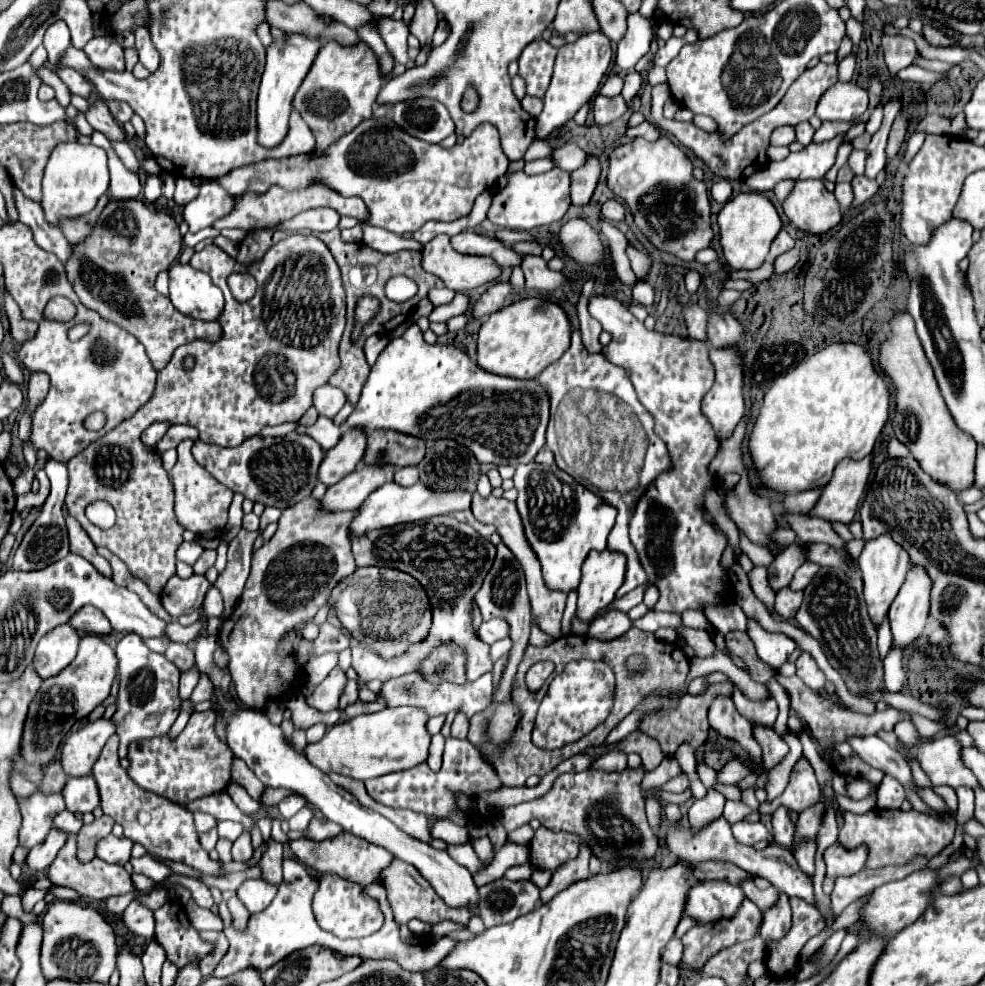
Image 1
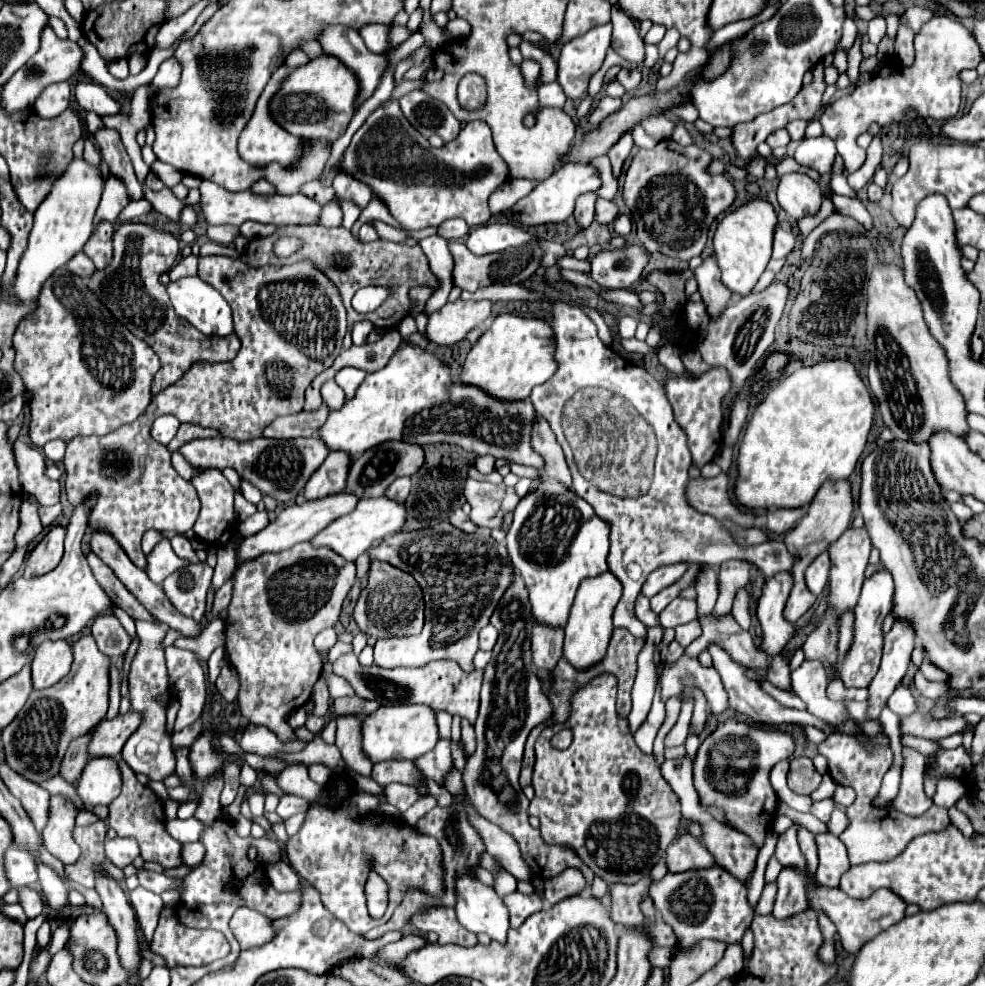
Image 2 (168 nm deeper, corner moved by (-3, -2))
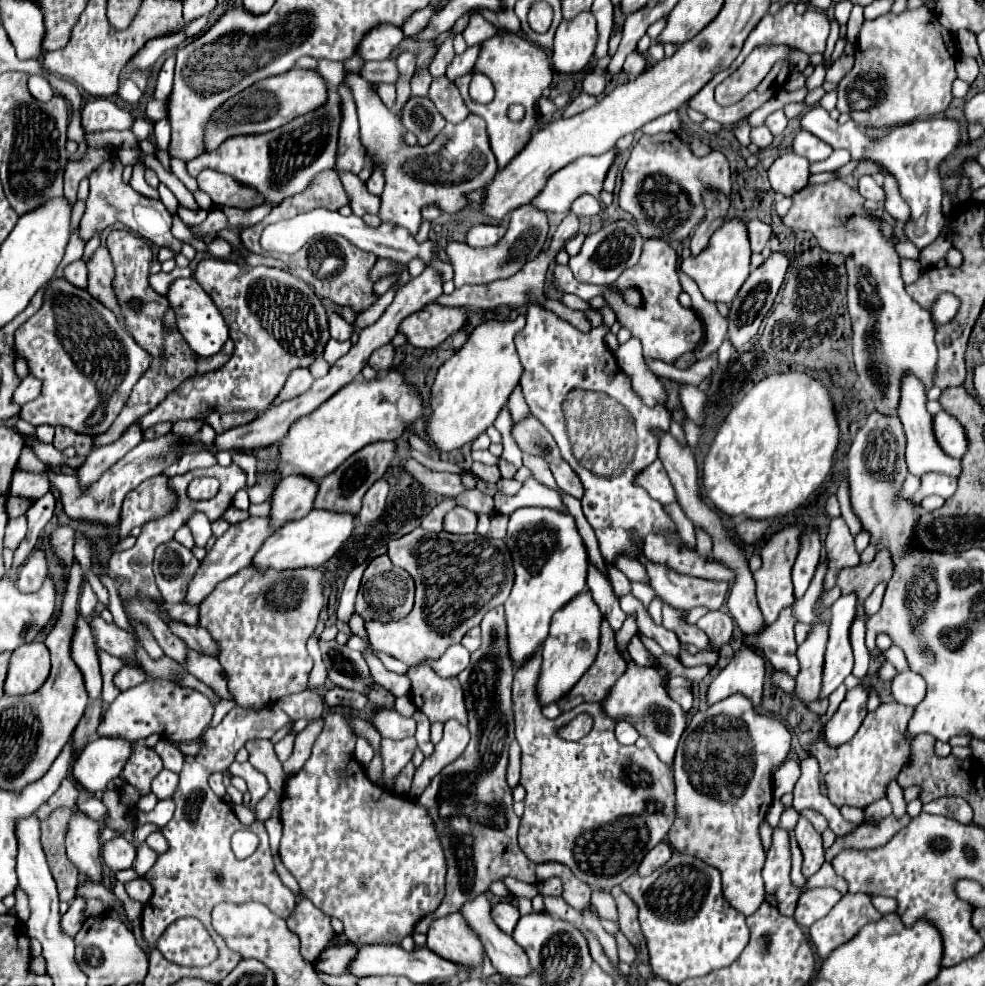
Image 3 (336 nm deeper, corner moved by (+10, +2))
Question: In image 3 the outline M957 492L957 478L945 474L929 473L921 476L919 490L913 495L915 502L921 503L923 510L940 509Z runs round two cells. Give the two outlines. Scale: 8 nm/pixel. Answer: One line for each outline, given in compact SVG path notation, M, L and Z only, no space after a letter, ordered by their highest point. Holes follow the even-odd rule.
M929 473L921 476L919 490L913 495L915 502L921 503L924 497L930 495L942 496L947 499L957 492L957 478L945 476L945 474Z
M930 495L924 497L921 501L921 506L923 506L923 510L925 511L934 511L936 509L940 509L946 502L946 499L942 498L942 496L938 495Z

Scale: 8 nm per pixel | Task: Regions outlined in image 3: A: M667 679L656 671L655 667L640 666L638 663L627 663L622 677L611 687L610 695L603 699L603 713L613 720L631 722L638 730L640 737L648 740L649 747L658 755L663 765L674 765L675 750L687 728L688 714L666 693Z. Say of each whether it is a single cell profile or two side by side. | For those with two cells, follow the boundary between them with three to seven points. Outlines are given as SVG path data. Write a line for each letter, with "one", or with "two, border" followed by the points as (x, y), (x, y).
A: one

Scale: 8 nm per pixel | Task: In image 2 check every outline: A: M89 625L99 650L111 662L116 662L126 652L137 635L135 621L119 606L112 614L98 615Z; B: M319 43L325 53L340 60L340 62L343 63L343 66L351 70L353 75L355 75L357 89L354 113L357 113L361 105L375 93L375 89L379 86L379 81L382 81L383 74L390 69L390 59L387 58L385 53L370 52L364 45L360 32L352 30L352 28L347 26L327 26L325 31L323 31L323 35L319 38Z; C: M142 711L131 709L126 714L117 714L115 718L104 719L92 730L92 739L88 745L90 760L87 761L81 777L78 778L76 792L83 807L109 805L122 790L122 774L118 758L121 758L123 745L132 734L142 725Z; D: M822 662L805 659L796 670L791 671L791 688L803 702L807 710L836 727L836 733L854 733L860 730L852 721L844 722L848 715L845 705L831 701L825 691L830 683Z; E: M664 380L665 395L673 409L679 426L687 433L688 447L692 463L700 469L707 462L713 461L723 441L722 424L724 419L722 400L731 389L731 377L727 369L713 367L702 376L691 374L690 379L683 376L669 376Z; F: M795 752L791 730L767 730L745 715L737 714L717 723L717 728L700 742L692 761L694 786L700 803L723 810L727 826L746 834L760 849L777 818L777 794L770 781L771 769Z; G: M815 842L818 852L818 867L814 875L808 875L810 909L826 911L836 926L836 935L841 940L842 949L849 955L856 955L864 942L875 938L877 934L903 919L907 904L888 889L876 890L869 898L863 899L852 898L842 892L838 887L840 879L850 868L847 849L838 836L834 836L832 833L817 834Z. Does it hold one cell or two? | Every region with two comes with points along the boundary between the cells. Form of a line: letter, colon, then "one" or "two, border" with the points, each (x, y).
A: two, border (113, 613), (122, 627), (131, 640)
B: one
C: two, border (90, 757), (101, 755), (115, 756), (117, 758)
D: one
E: one
F: one
G: two, border (814, 875), (815, 879), (823, 885), (837, 887)

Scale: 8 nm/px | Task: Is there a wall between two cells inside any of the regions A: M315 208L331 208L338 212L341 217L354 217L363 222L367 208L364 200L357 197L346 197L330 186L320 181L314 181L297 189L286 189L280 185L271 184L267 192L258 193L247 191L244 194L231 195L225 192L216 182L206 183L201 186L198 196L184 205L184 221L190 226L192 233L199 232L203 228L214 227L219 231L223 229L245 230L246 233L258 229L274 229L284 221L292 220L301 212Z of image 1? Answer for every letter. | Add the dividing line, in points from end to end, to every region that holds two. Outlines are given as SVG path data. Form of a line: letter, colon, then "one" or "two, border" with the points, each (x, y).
A: two, border (233, 195), (231, 209), (212, 225)

